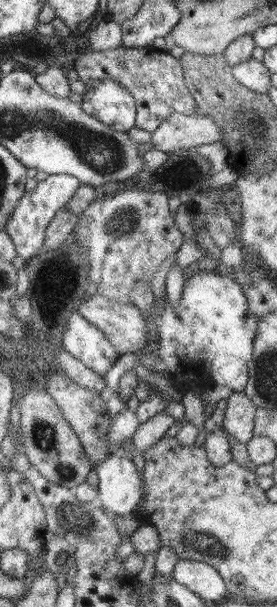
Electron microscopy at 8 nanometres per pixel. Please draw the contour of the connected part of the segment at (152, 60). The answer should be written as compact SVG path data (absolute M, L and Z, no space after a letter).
M120 46L115 49L80 53L74 65L77 76L91 87L97 80L110 79L124 86L135 100L135 127L154 132L173 112L196 115L195 102L186 87L181 62L165 50L152 47L141 49Z

